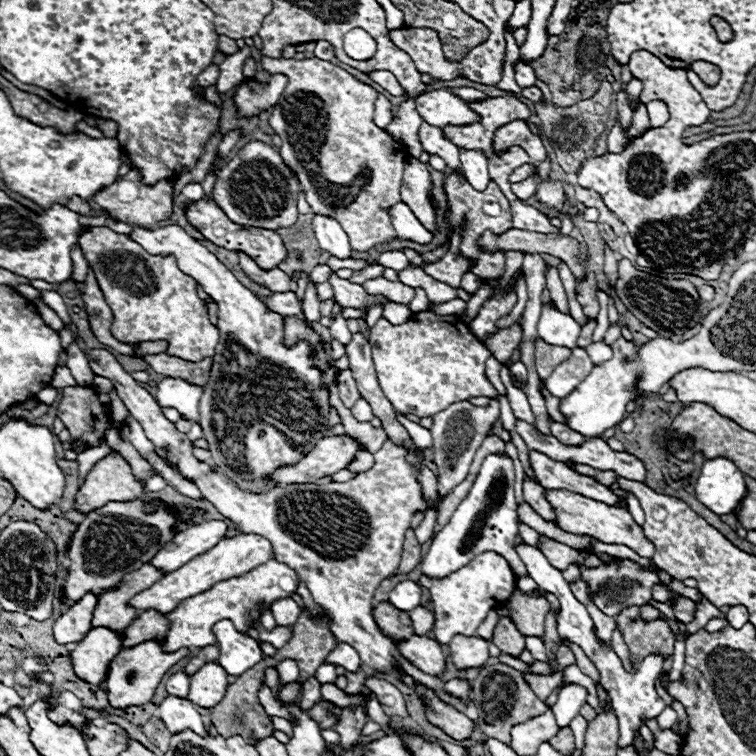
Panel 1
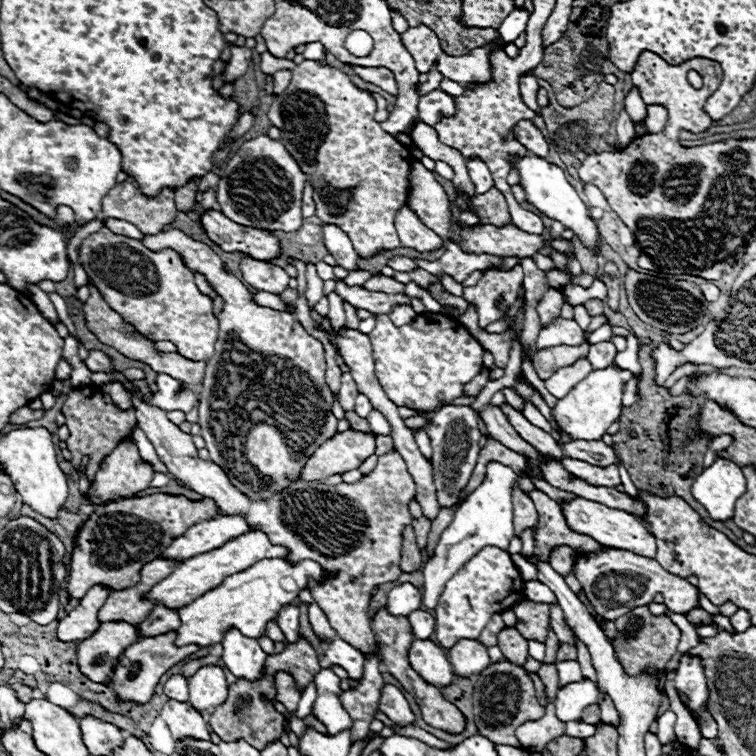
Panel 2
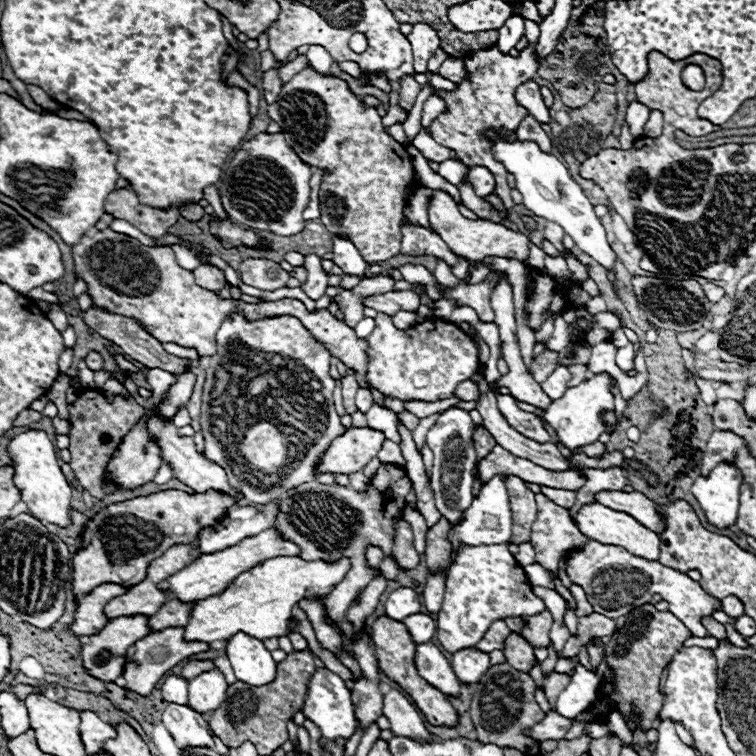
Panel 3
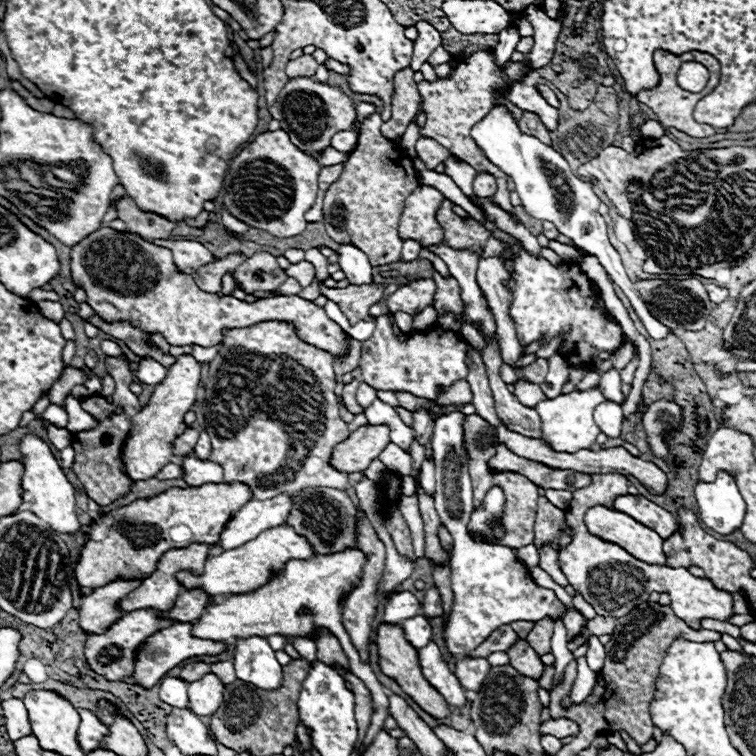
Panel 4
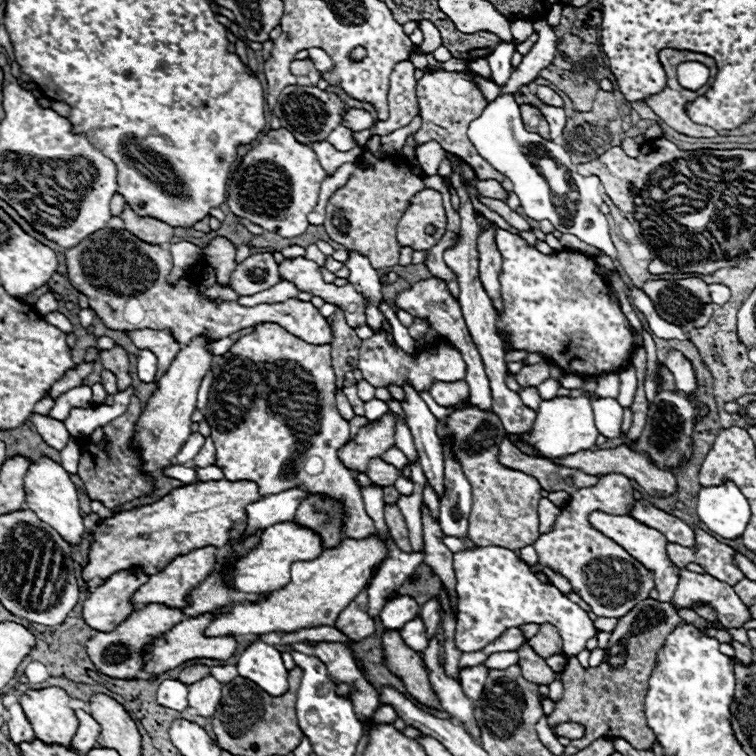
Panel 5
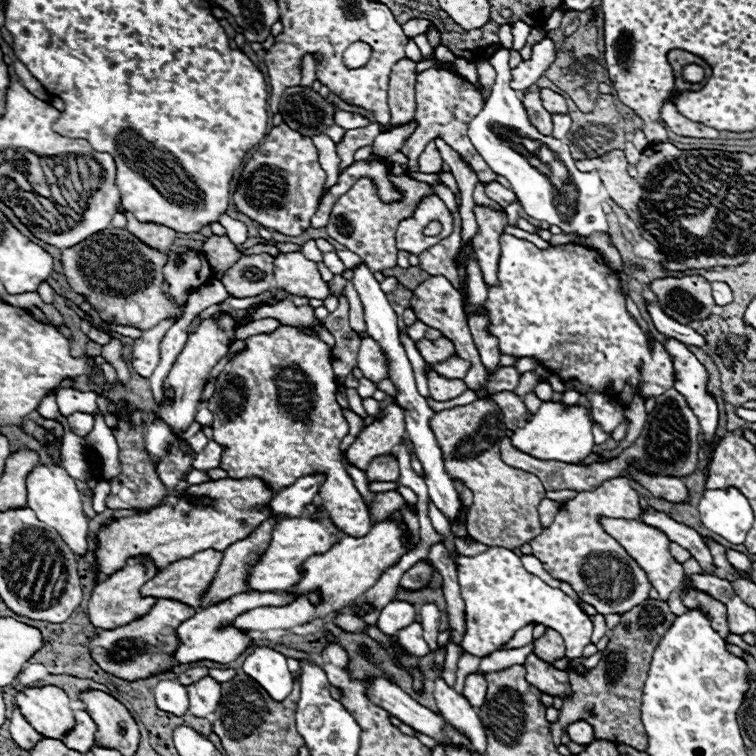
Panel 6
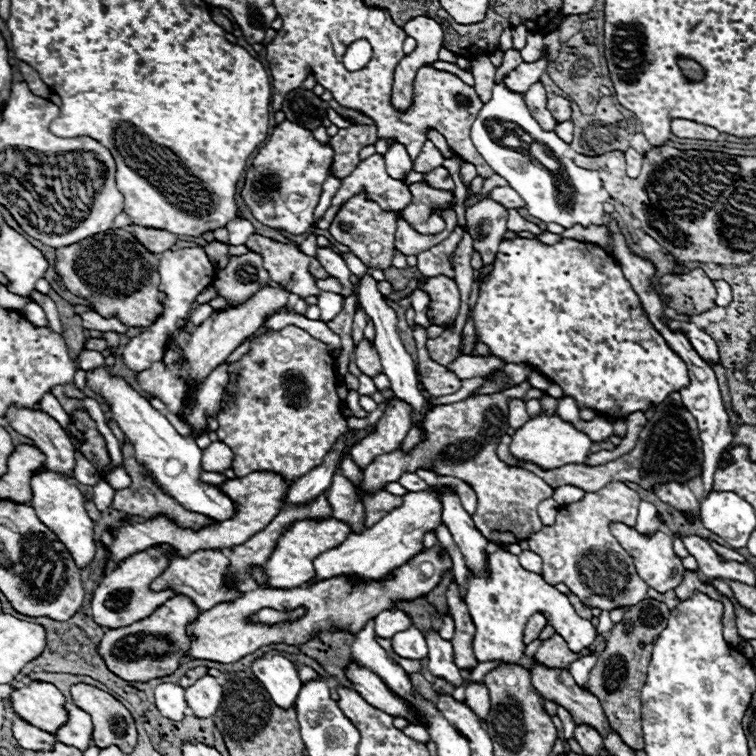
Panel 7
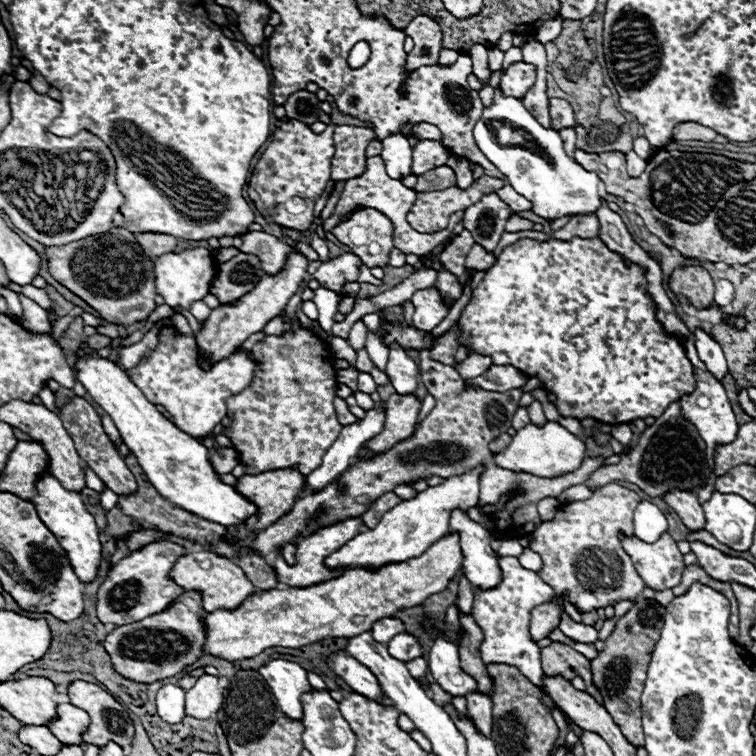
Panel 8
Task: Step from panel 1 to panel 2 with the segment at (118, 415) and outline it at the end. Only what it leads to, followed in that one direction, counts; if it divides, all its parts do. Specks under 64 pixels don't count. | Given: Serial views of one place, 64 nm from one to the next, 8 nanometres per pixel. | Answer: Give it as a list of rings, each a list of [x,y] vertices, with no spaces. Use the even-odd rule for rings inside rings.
[[[111,381],[105,384],[101,390],[114,400],[114,404],[123,410],[128,410],[131,407],[131,397],[118,381]]]

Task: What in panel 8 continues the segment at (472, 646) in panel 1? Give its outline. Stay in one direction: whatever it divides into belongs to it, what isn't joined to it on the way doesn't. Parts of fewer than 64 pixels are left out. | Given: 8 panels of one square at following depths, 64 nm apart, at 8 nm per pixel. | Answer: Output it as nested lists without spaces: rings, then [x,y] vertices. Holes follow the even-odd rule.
[[[480,692],[468,694],[468,716],[472,720],[472,724],[476,726],[476,730],[490,738],[492,734],[492,700]]]

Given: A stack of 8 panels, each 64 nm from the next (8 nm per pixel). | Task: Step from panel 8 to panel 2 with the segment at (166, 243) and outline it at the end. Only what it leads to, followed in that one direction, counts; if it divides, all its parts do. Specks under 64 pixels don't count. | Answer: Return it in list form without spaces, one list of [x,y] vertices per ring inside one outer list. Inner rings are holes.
[[[128,178],[102,198],[102,214],[106,218],[126,220],[144,234],[158,234],[166,224],[174,222],[178,208],[172,190],[162,190],[158,198],[150,200],[142,196],[136,182]]]

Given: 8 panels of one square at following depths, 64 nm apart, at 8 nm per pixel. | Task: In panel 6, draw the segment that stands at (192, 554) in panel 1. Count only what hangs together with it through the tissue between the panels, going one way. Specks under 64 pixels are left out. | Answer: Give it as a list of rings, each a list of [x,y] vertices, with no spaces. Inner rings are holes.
[[[308,474],[298,478],[292,486],[280,490],[270,502],[274,516],[278,518],[302,516],[304,508],[318,496],[318,488],[322,486],[322,482],[324,482],[324,474]]]

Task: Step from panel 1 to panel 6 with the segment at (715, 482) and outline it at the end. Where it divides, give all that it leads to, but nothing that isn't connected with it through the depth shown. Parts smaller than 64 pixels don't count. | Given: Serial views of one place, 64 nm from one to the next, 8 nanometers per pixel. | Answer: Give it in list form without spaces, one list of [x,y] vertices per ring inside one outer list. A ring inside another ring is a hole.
[[[734,488],[704,490],[698,504],[702,524],[732,544],[744,544],[754,524],[754,512],[748,500]]]

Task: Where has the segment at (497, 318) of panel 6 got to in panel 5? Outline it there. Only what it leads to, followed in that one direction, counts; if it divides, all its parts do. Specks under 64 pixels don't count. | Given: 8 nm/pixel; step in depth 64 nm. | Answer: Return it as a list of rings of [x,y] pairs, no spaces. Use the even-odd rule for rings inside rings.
[[[496,230],[496,244],[502,252],[500,272],[500,296],[504,310],[496,314],[496,328],[502,340],[510,338],[512,350],[542,352],[548,362],[556,364],[566,374],[580,374],[584,378],[600,378],[606,372],[626,370],[638,344],[632,338],[632,324],[626,320],[622,308],[610,300],[610,288],[602,274],[596,272],[596,262],[576,250],[562,250],[542,254],[534,246],[528,246],[524,238],[506,230]]]

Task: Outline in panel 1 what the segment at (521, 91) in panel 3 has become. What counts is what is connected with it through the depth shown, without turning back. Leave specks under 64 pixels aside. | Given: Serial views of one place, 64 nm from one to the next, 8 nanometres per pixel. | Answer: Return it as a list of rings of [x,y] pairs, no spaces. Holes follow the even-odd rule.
[[[520,62],[520,64],[516,66],[514,78],[516,78],[516,84],[518,84],[520,88],[528,88],[528,86],[534,86],[534,84],[536,84],[536,76],[534,76],[534,70],[532,70],[530,64],[522,64],[522,62]]]

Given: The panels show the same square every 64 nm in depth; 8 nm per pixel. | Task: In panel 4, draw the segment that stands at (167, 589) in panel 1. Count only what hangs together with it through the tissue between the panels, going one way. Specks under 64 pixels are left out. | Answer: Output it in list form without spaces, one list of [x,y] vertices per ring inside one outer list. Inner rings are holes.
[[[282,524],[274,526],[272,530],[264,530],[258,538],[222,552],[220,556],[210,556],[210,562],[206,562],[202,576],[192,576],[188,572],[178,574],[178,580],[190,590],[202,586],[208,594],[230,594],[230,592],[250,592],[268,582],[268,578],[274,572],[280,572],[288,560],[310,560],[314,556],[314,548],[304,536],[298,536],[294,528]]]

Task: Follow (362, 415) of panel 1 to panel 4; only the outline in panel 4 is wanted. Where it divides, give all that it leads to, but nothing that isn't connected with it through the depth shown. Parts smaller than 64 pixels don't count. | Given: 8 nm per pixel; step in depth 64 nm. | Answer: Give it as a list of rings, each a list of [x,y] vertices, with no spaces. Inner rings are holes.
[[[360,382],[358,386],[358,394],[356,394],[356,400],[360,402],[360,406],[370,406],[374,400],[376,400],[376,390],[372,386],[368,386],[366,382]]]

